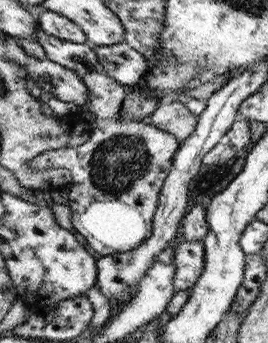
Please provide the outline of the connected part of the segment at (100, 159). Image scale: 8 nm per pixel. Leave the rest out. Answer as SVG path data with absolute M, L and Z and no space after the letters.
M41 31L38 34L38 41L46 49L47 58L71 71L80 73L85 79L88 88L88 102L86 102L85 110L82 111L82 117L87 118L89 123L93 124L93 131L91 138L83 146L47 152L37 157L32 162L32 166L39 170L47 167L65 167L73 173L70 208L74 215L74 223L95 252L105 256L116 252L133 251L152 235L153 218L156 214L157 204L160 204L157 202L157 196L162 191L161 186L164 186L164 180L171 174L173 160L175 160L182 142L172 133L165 132L164 129L121 117L122 105L127 98L128 88L108 75L94 46L63 40L47 31Z

